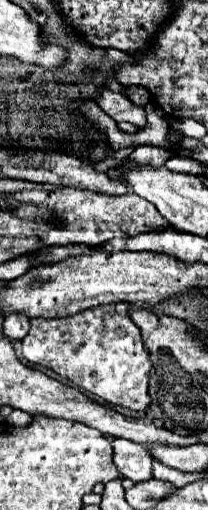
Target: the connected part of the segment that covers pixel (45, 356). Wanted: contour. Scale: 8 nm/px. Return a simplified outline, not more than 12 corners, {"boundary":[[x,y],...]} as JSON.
{"boundary":[[115,304],[33,318],[21,340],[107,404],[147,410],[151,360]]}

